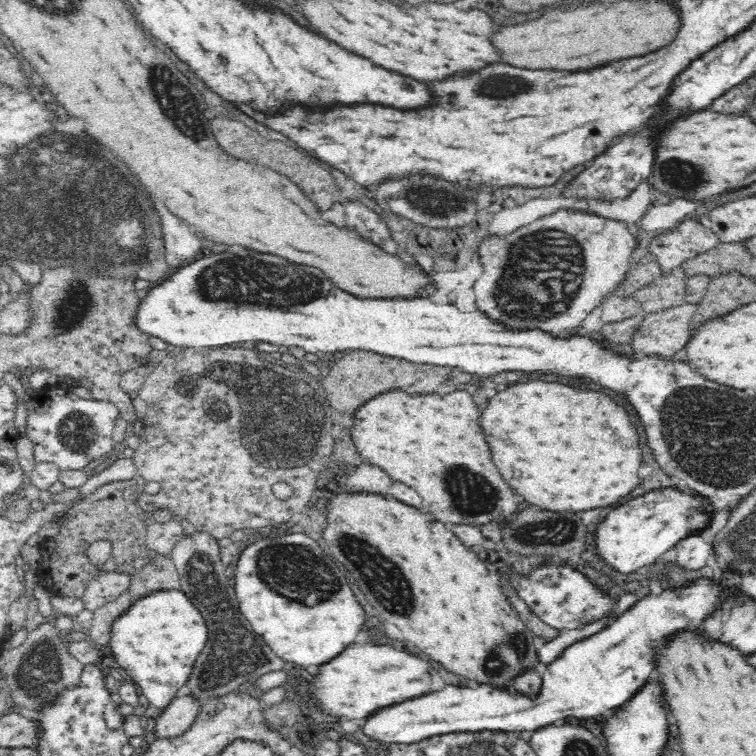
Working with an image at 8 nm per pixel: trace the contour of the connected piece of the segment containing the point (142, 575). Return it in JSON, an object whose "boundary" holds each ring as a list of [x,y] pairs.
{"boundary":[[[156,555],[142,570],[133,573],[129,586],[132,602],[148,596],[154,591],[180,589],[179,574],[176,572],[171,557]]]}

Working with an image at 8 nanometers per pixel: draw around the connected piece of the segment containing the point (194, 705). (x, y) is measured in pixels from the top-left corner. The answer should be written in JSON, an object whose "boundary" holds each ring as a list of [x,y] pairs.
{"boundary":[[[182,691],[172,699],[172,702],[157,718],[154,728],[157,731],[157,736],[178,736],[178,734],[186,732],[186,729],[194,724],[202,707],[202,699]]]}

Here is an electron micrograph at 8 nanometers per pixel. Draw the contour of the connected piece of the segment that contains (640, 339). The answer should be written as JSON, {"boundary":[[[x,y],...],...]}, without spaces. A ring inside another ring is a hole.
{"boundary":[[[684,302],[682,306],[647,313],[631,344],[637,354],[679,357],[691,336],[691,318],[700,304]]]}

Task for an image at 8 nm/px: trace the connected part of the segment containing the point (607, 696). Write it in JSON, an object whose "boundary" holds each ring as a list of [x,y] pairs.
{"boundary":[[[700,578],[694,584],[684,588],[674,588],[670,592],[655,594],[644,597],[637,603],[626,609],[617,619],[604,627],[596,634],[584,638],[565,648],[553,662],[541,667],[541,682],[539,688],[532,694],[520,694],[510,692],[508,688],[498,688],[490,684],[478,684],[476,688],[458,688],[448,686],[440,691],[434,691],[418,697],[385,708],[378,711],[376,715],[362,721],[362,732],[377,739],[380,742],[412,744],[430,737],[440,735],[467,733],[476,735],[481,731],[519,731],[527,734],[544,726],[566,720],[570,716],[578,719],[592,718],[598,715],[610,714],[618,708],[622,708],[631,697],[638,693],[645,685],[646,678],[652,670],[654,663],[650,658],[650,644],[652,640],[658,640],[664,633],[674,632],[676,628],[683,628],[686,625],[701,625],[704,617],[711,610],[715,602],[715,590],[717,584],[711,580]]]}

